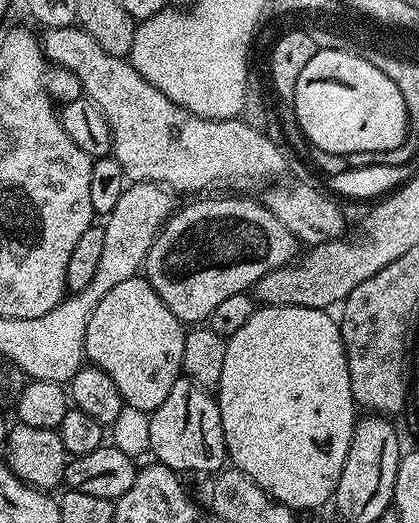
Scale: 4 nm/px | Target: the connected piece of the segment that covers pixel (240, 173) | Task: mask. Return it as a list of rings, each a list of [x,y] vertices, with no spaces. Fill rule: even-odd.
[[[80,27],[45,29],[43,35],[40,43],[46,57],[76,75],[82,94],[103,111],[113,140],[112,156],[121,164],[126,178],[134,182],[156,181],[185,193],[209,189],[220,181],[234,181],[245,187],[264,186],[280,178],[277,176],[285,169],[285,157],[262,130],[252,129],[243,119],[216,121],[179,107],[163,91],[147,83],[126,58],[107,55]]]

